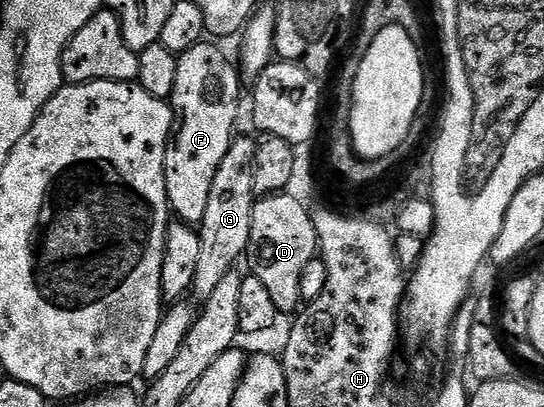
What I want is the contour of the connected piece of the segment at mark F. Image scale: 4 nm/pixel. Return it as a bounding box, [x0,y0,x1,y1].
[166,43,244,227]

